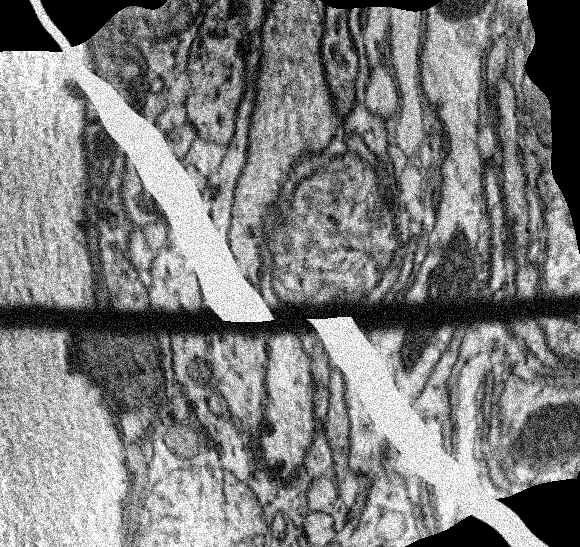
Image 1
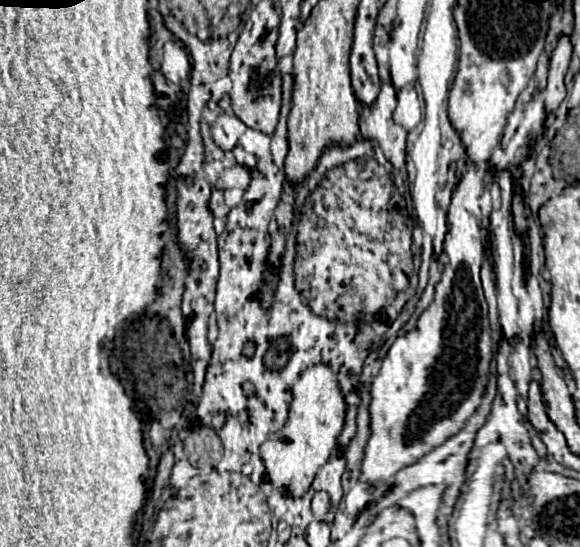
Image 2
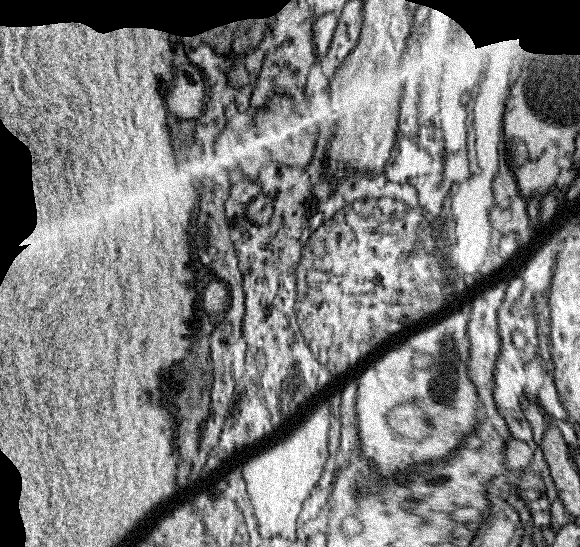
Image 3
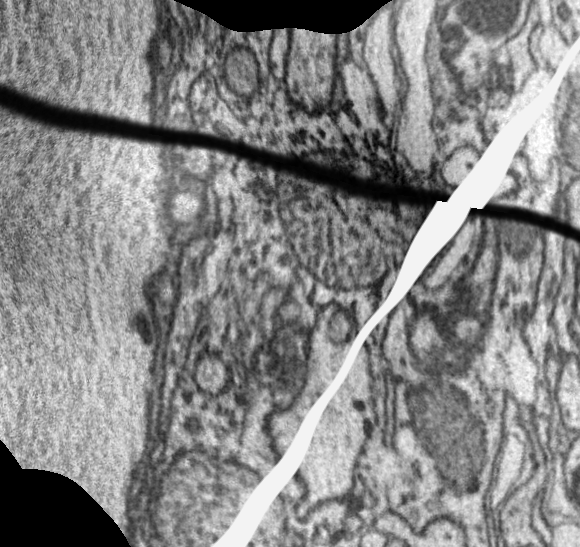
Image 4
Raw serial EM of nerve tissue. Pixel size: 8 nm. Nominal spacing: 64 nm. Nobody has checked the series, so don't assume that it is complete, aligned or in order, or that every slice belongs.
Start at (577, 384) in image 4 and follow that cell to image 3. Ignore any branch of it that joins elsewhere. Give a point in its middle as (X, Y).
(562, 468)

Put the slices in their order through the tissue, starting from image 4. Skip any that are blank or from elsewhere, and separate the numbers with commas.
4, 3, 2, 1

